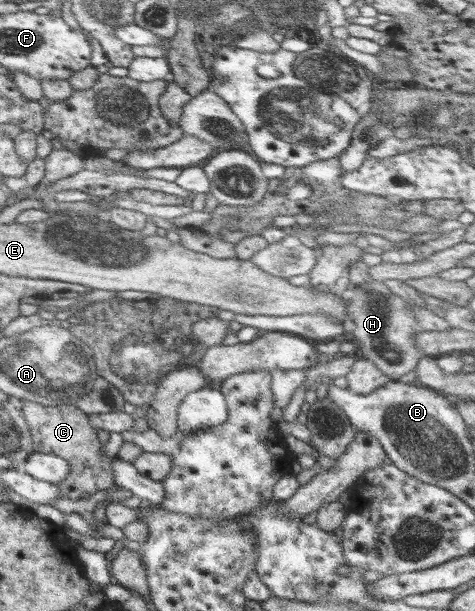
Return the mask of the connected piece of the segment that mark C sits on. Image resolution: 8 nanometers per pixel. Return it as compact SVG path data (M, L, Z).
M22 401L22 415L30 429L32 447L38 453L52 453L68 463L70 472L58 482L58 493L66 499L86 499L96 491L107 490L114 484L110 461L102 454L102 445L96 438L96 429L88 425L87 415L76 405L61 404L50 407L31 401Z

